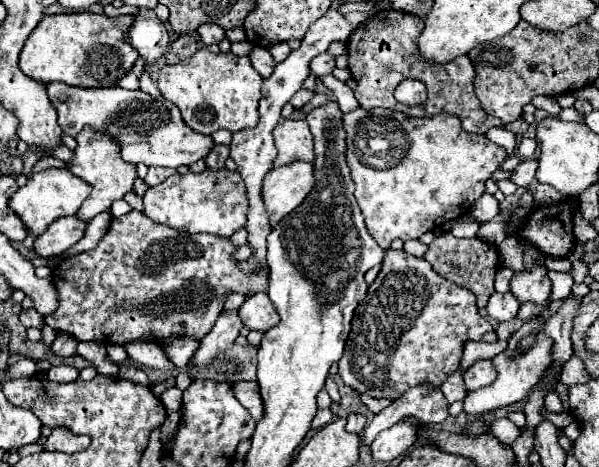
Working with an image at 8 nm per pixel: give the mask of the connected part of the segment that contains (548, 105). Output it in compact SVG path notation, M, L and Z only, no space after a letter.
M536 96L533 98L532 103L537 109L543 109L552 116L558 116L562 110L554 97Z

